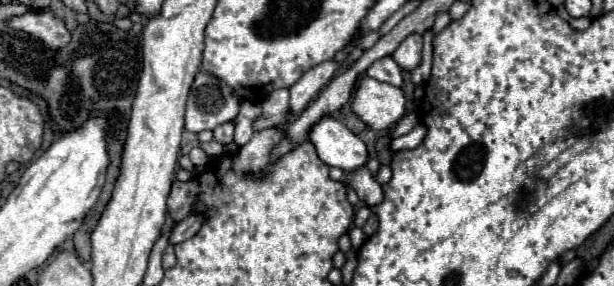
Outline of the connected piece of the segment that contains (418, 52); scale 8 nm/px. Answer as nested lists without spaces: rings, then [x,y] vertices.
[[[408,35],[408,39],[404,39],[404,43],[400,43],[400,47],[392,53],[392,59],[408,71],[412,71],[420,63],[420,57],[422,57],[422,35]]]

